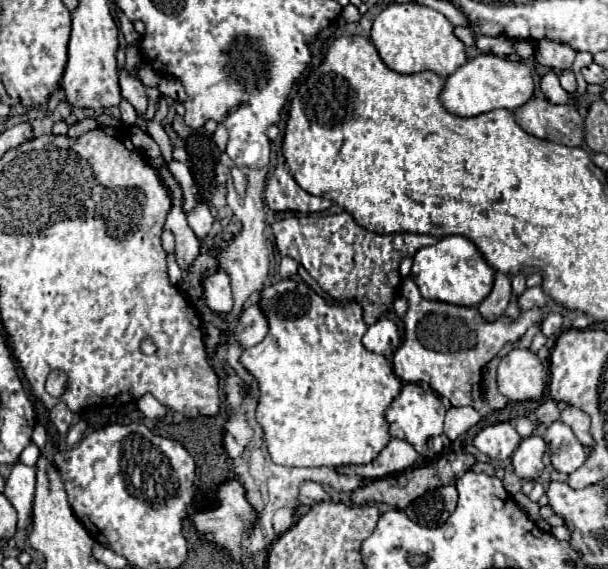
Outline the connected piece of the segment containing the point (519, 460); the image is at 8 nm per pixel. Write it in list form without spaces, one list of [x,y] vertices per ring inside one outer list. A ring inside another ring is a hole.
[[[531,434],[521,440],[519,448],[513,452],[513,466],[521,480],[537,480],[541,476],[545,450],[547,444],[539,434]]]

